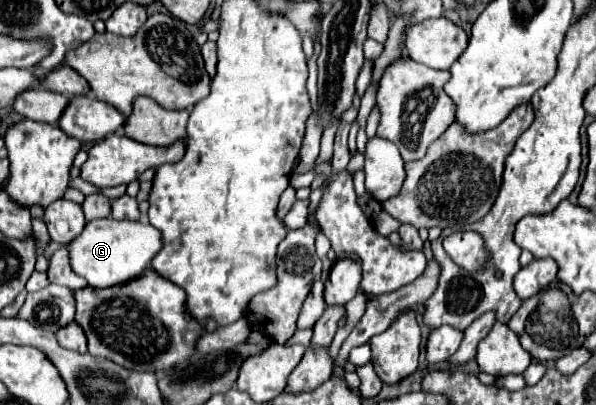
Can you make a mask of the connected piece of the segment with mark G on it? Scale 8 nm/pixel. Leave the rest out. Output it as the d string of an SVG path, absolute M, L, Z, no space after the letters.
M95 219L85 225L81 235L77 235L69 243L69 261L71 269L85 277L87 283L95 289L113 287L119 283L127 283L139 277L147 267L155 253L161 249L161 233L141 221L117 221L117 219Z

